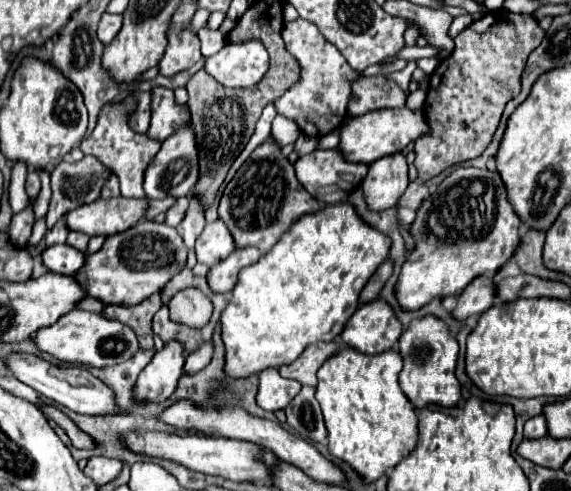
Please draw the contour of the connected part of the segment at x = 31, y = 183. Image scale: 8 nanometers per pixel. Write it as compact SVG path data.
M30 169L28 177L26 177L26 193L30 197L36 197L38 191L40 191L40 177L38 177L38 173L34 169Z

